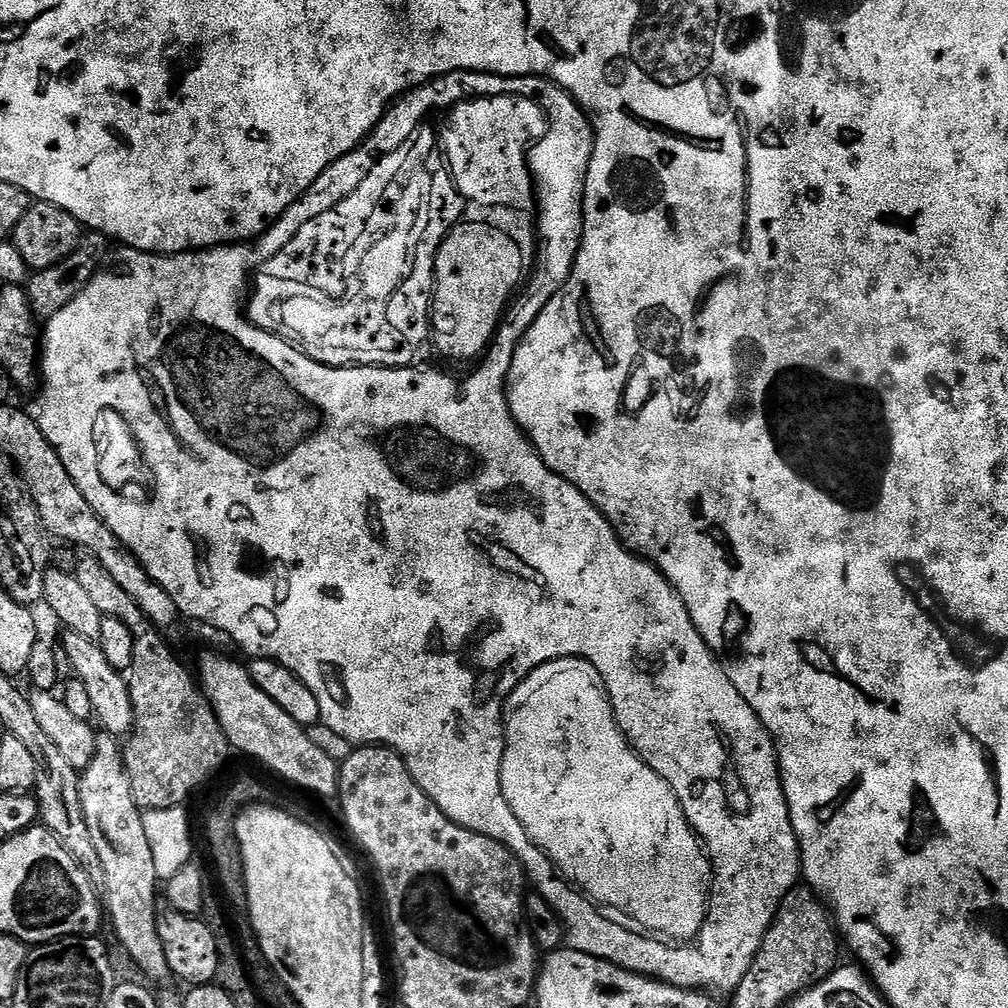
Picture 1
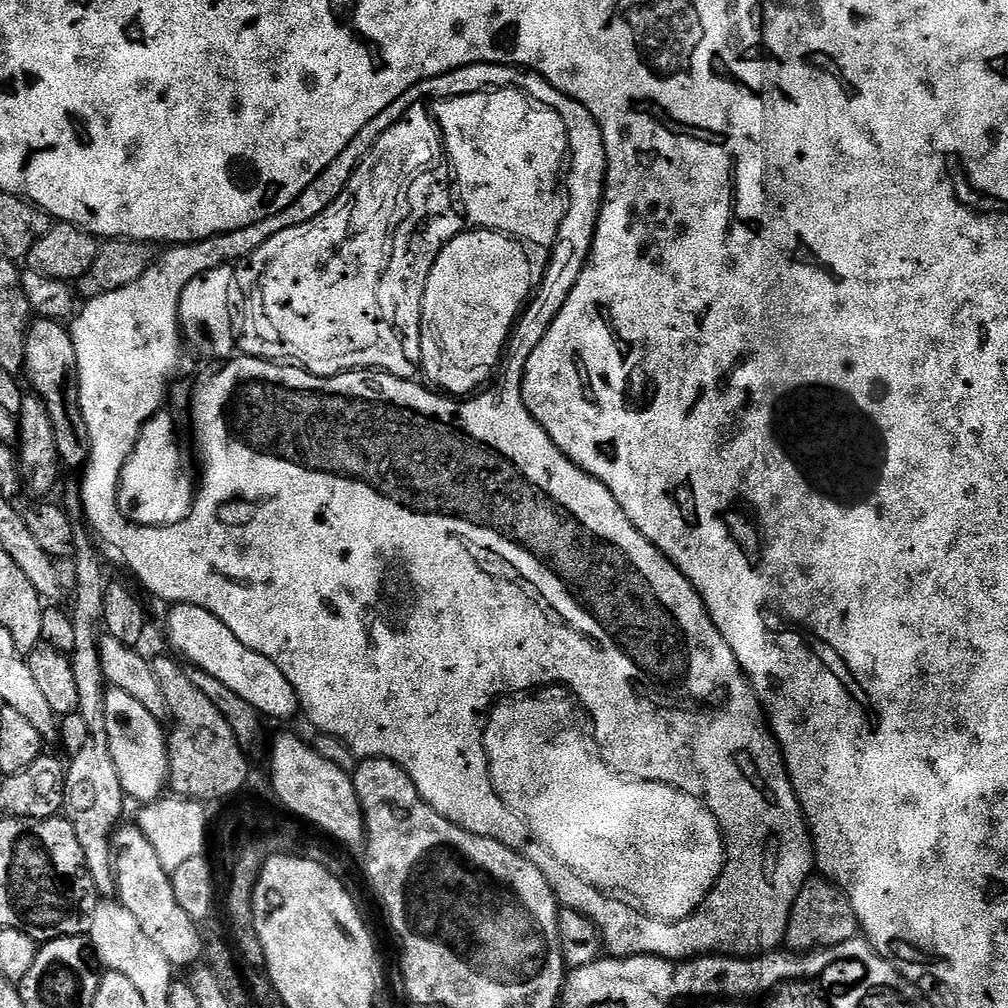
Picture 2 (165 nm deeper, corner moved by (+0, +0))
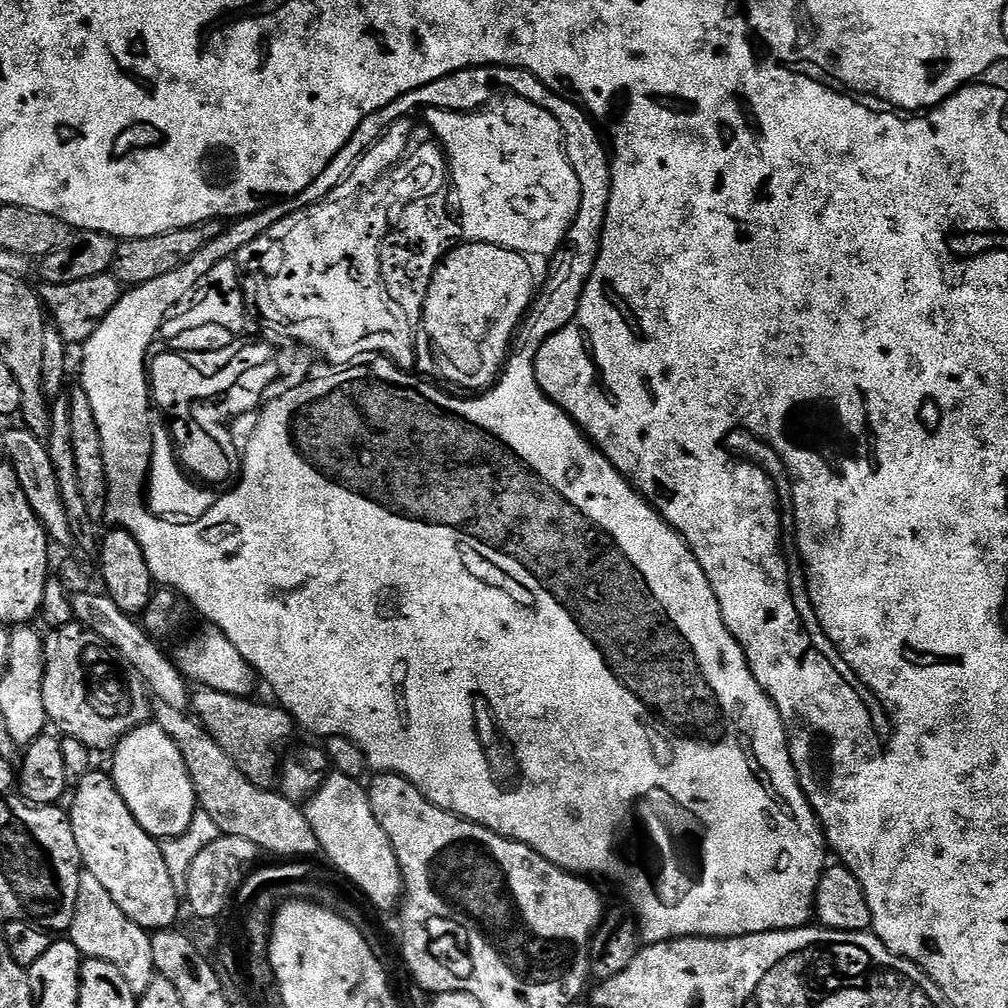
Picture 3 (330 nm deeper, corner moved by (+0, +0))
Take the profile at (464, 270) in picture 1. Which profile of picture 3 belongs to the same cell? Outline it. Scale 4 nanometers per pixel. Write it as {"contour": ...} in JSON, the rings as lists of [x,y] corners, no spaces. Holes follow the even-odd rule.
{"contour":[[[464,242],[458,244],[458,247],[455,245],[452,249],[449,249],[447,255],[441,260],[439,266],[436,268],[434,275],[432,275],[431,285],[427,290],[427,298],[424,299],[424,312],[422,318],[422,328],[427,339],[429,336],[436,346],[441,358],[446,362],[442,366],[442,370],[448,381],[454,382],[464,388],[480,388],[476,390],[484,390],[501,375],[510,354],[515,334],[517,333],[525,314],[531,309],[534,302],[537,291],[536,283],[538,283],[537,276],[534,276],[530,270],[528,270],[528,266],[526,266],[526,262],[524,262],[522,258],[518,258],[518,256],[514,256],[514,254],[508,254],[508,252],[502,252],[502,250],[498,249],[496,244],[486,242]]]}

